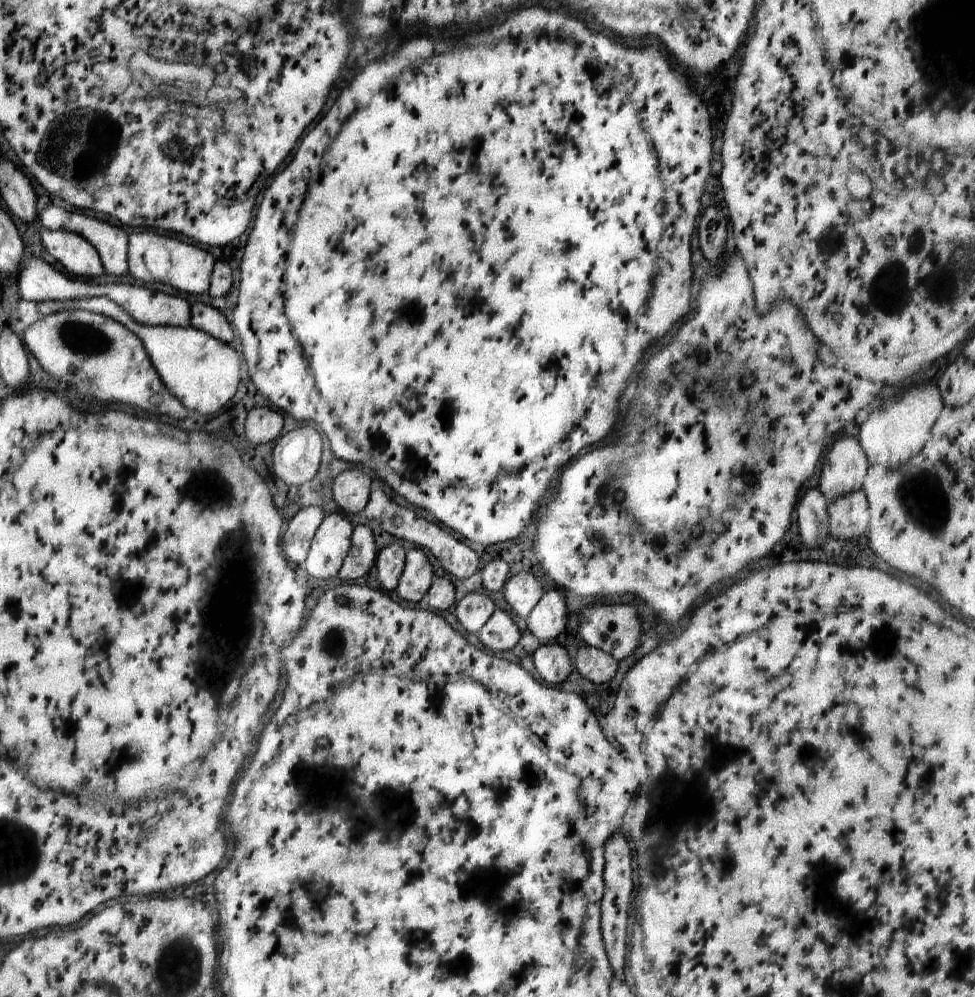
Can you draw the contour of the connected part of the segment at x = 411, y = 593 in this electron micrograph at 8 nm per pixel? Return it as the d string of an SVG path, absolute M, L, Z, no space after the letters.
M419 549L406 551L405 565L400 575L396 594L406 602L420 602L432 584L432 565Z

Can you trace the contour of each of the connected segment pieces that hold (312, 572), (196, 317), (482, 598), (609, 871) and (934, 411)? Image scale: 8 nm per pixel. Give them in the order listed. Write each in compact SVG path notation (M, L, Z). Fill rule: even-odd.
M327 514L312 539L302 567L304 576L334 578L351 545L353 526L341 514Z
M206 304L191 306L191 325L225 343L232 341L236 331L218 309Z
M481 592L466 594L456 606L457 619L470 634L478 634L495 611L492 599Z
M616 832L616 836L612 836L612 840L608 840L608 844L604 844L604 856L606 856L606 866L604 866L606 892L602 898L602 938L604 938L604 946L606 946L608 958L610 958L612 970L614 970L614 978L624 978L626 936L628 936L626 912L628 912L628 904L630 904L630 894L634 890L634 882L632 882L632 868L630 868L630 848L620 832Z
M918 386L900 396L898 402L886 404L880 410L874 410L868 420L860 426L860 444L872 466L884 469L896 469L904 464L910 456L918 454L920 448L932 438L930 430L942 410L942 398L936 386Z

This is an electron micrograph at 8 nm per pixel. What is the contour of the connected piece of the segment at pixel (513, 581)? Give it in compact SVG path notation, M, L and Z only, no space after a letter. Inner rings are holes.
M530 572L512 576L506 581L502 591L512 610L525 620L545 593L542 584Z

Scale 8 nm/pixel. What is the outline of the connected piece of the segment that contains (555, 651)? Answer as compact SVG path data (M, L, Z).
M548 642L534 652L533 662L538 674L548 684L564 682L573 669L572 658L568 658L568 652L562 646L548 644Z

